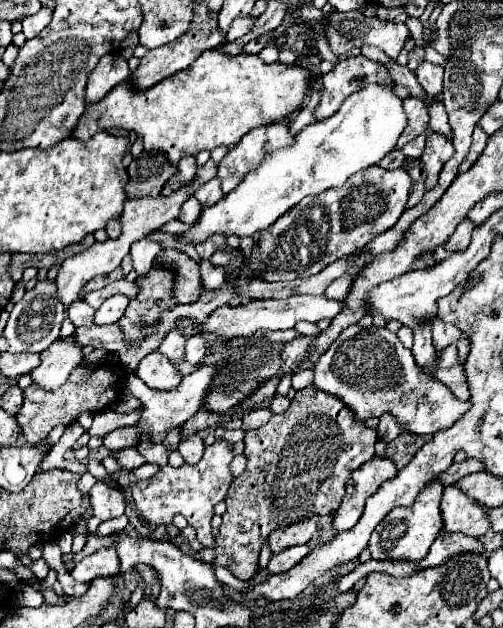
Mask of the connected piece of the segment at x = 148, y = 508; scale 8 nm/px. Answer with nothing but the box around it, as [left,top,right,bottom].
[130,438,234,548]

